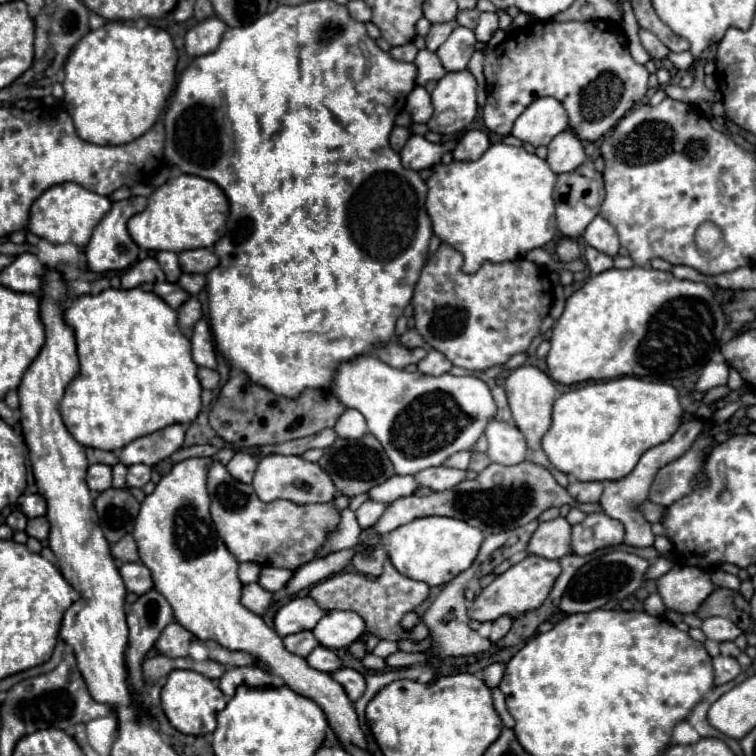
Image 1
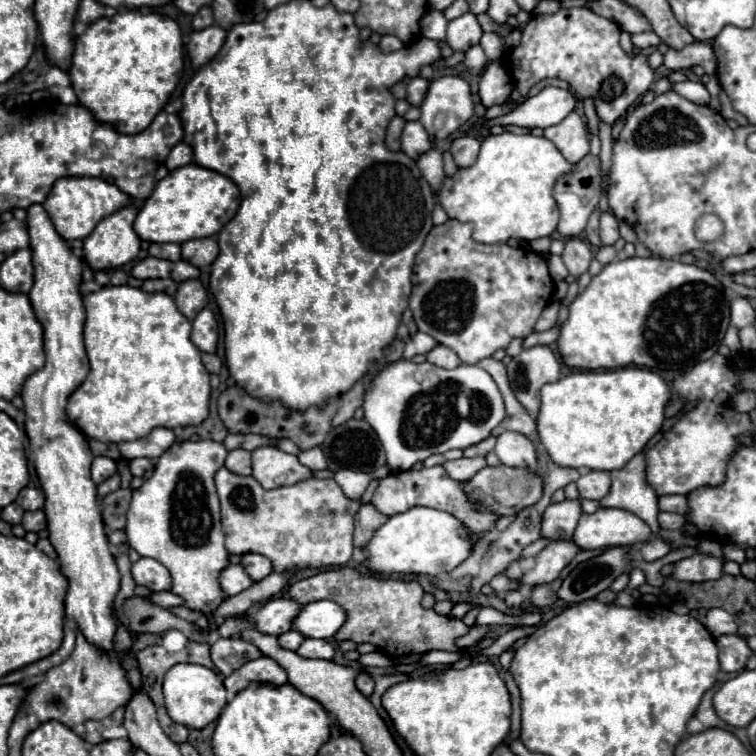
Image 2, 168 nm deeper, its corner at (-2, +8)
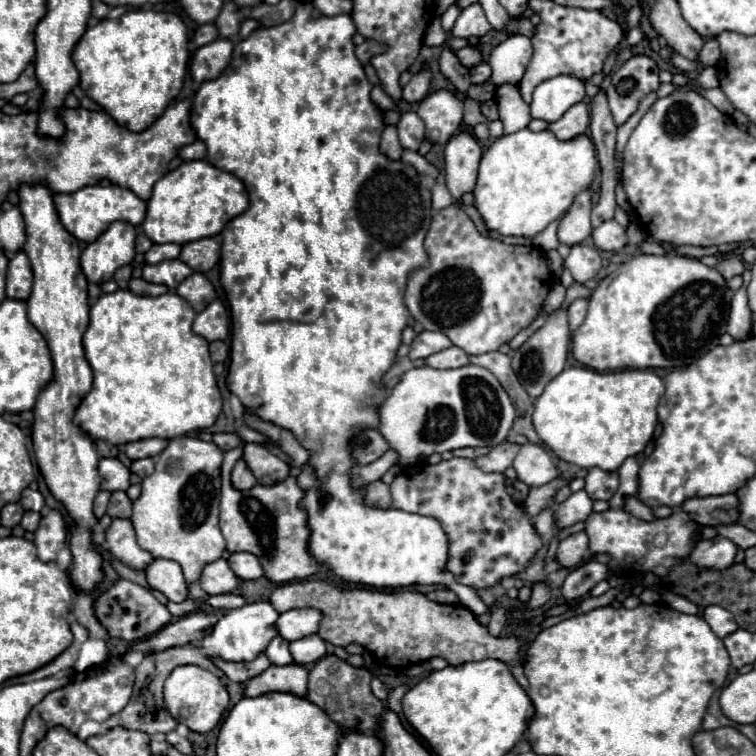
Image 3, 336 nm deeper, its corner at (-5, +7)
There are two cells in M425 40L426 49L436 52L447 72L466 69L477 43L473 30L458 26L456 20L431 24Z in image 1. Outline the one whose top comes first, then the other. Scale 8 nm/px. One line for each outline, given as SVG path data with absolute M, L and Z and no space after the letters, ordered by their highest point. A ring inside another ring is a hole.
M456 20L449 23L431 24L429 32L425 36L426 49L430 52L436 52L442 43L452 34L455 27L458 26Z
M456 26L446 42L436 50L436 55L447 72L463 71L475 52L476 43L473 30Z

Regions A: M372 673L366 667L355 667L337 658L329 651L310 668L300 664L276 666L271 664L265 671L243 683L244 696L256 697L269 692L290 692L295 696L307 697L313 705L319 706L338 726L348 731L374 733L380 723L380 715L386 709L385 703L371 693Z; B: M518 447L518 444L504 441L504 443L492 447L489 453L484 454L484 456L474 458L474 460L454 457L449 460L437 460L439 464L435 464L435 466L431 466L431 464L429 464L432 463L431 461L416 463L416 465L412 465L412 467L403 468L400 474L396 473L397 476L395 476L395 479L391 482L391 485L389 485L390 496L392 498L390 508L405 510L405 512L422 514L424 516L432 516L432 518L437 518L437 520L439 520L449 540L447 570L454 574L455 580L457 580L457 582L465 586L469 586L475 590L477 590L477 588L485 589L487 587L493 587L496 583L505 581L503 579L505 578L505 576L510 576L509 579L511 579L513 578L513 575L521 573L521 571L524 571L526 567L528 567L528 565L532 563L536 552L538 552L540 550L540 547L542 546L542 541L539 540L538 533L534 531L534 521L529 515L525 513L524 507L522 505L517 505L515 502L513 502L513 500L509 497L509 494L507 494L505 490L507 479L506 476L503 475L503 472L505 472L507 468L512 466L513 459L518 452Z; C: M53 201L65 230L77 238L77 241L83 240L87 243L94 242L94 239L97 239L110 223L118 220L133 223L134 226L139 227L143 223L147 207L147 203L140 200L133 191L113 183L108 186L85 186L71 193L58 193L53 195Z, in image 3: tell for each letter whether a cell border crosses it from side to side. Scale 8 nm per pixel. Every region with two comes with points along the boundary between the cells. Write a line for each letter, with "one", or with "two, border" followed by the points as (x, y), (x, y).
A: two, border (309, 668), (307, 671), (306, 696)
B: two, border (473, 460), (472, 462), (484, 471), (502, 473)
C: one

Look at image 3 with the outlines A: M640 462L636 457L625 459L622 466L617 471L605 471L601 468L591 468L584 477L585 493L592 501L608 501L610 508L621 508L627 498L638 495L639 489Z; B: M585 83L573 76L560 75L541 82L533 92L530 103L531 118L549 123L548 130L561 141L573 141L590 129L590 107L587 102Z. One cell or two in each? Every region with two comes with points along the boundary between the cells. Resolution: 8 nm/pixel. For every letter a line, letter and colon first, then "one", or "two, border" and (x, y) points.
A: two, border (616, 471), (618, 485), (608, 501)
B: two, border (586, 101), (583, 100), (575, 103), (561, 117), (549, 124)

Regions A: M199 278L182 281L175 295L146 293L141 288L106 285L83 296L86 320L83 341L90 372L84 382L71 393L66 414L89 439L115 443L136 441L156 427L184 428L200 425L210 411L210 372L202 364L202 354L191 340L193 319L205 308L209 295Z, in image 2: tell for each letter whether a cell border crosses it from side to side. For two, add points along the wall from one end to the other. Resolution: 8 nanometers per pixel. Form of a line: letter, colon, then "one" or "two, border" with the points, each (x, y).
A: two, border (173, 296), (176, 308), (190, 321)

